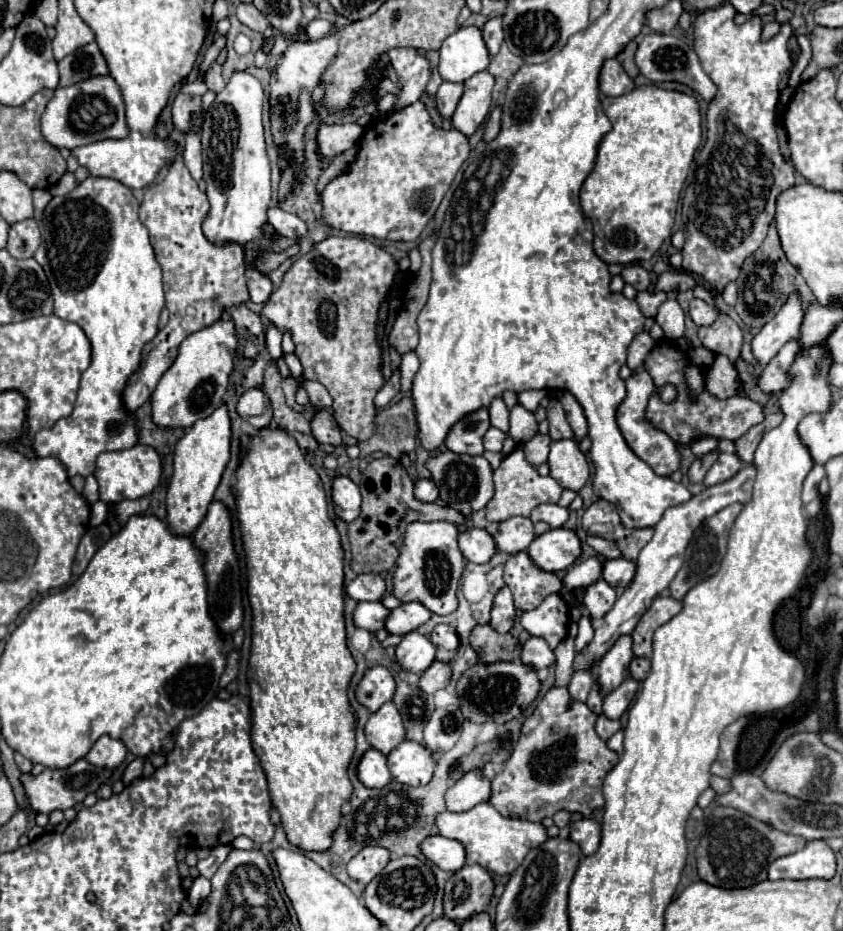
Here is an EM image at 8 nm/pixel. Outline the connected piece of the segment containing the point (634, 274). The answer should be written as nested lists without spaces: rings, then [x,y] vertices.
[[[625,266],[625,270],[621,272],[621,278],[629,282],[635,290],[647,290],[647,286],[651,284],[649,272],[641,266]]]

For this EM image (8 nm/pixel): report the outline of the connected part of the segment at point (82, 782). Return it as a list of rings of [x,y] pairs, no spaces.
[[[79,760],[75,764],[71,764],[67,770],[43,770],[41,774],[21,774],[21,786],[25,790],[25,796],[29,800],[29,808],[33,812],[41,812],[41,814],[49,814],[53,810],[67,810],[71,806],[75,806],[77,802],[81,802],[87,794],[97,792],[97,788],[107,782],[111,776],[109,770],[91,766],[87,760]]]

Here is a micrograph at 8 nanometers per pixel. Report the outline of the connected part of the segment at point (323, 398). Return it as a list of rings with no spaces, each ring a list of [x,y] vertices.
[[[305,380],[303,382],[303,388],[307,390],[309,394],[309,404],[315,406],[315,408],[329,408],[331,406],[331,396],[329,392],[325,390],[325,386],[321,382],[311,382],[311,380]]]

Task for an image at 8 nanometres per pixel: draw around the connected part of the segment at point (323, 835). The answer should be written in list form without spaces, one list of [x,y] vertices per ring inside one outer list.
[[[259,430],[255,436],[251,436],[249,440],[249,454],[243,458],[243,462],[237,468],[237,484],[233,486],[233,492],[237,496],[237,518],[241,524],[241,534],[243,534],[243,546],[245,546],[245,554],[247,554],[247,570],[249,570],[249,602],[253,608],[253,642],[251,642],[251,658],[249,658],[249,688],[251,688],[251,740],[253,740],[253,750],[261,760],[261,766],[267,774],[267,782],[269,782],[269,794],[273,800],[273,806],[279,812],[281,818],[281,826],[287,834],[287,840],[309,852],[323,852],[331,848],[331,838],[335,834],[335,830],[339,828],[339,818],[341,818],[341,806],[343,802],[347,802],[353,794],[353,786],[347,774],[349,762],[353,758],[355,752],[355,710],[349,704],[347,698],[347,690],[351,684],[351,676],[357,670],[357,664],[347,648],[347,634],[345,634],[345,600],[343,600],[343,566],[345,566],[345,558],[343,558],[343,546],[341,546],[341,536],[337,526],[333,524],[333,520],[329,518],[329,510],[327,510],[327,496],[323,490],[323,482],[319,478],[319,474],[315,472],[315,468],[305,460],[301,448],[297,446],[295,438],[291,438],[285,430]]]

